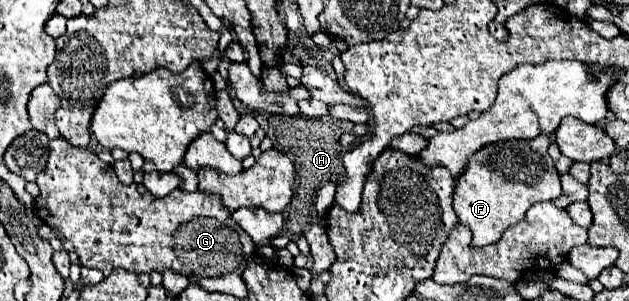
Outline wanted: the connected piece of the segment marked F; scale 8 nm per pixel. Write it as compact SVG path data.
M545 134L535 140L507 140L507 142L497 142L497 144L485 146L483 150L479 150L479 154L473 154L469 158L469 166L463 172L463 176L459 176L457 186L455 186L453 208L457 212L459 222L465 224L473 232L473 246L495 244L509 226L523 220L523 214L535 202L559 198L561 184L559 184L559 174L553 166L553 160L547 154L549 144L551 144L551 140Z

